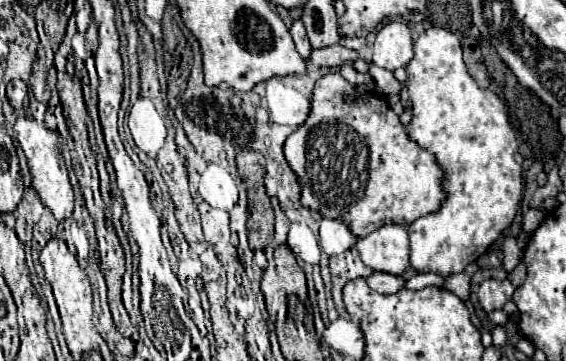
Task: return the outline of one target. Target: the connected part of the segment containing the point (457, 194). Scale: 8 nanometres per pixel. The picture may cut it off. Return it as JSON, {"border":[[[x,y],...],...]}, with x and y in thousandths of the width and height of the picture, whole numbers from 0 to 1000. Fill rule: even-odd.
{"border":[[[761,75],[733,114],[733,158],[719,186],[716,235],[723,247],[730,313],[730,330],[719,346],[723,385],[744,413],[761,418],[779,474],[786,474],[779,507],[786,557],[779,573],[769,590],[740,601],[719,629],[726,657],[726,740],[737,756],[772,756],[779,767],[793,767],[814,756],[829,729],[843,723],[846,706],[867,684],[910,607],[924,540],[924,468],[910,446],[913,385],[899,346],[889,280],[867,247],[850,247],[825,202],[814,108],[790,80]]]}

